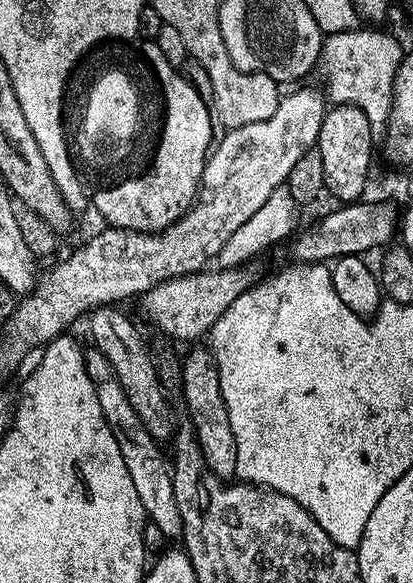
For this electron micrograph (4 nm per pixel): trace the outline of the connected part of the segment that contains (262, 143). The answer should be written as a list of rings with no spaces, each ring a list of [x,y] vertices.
[[[316,95],[314,98],[310,96],[288,97],[283,98],[279,110],[277,111],[277,113],[275,113],[274,117],[272,117],[272,120],[260,122],[256,125],[246,125],[228,129],[223,140],[221,141],[221,144],[219,145],[218,151],[216,151],[215,154],[208,156],[208,158],[206,159],[200,188],[198,190],[195,203],[193,205],[190,205],[177,220],[165,226],[165,228],[158,231],[154,236],[145,236],[141,238],[145,239],[143,239],[141,242],[139,255],[143,257],[143,264],[147,264],[147,272],[143,272],[143,275],[145,276],[140,277],[139,284],[141,286],[145,285],[148,280],[152,279],[181,277],[183,275],[190,274],[191,272],[197,272],[197,270],[203,269],[206,264],[212,263],[216,259],[218,252],[220,252],[221,248],[225,246],[227,240],[231,238],[235,231],[239,230],[239,228],[241,228],[241,226],[243,226],[243,224],[245,224],[245,222],[247,222],[247,220],[249,220],[249,218],[253,216],[254,211],[261,208],[261,205],[266,199],[266,196],[270,195],[270,191],[273,190],[274,187],[278,185],[278,183],[287,180],[290,167],[294,164],[295,158],[300,154],[300,151],[302,151],[303,148],[311,146],[313,142],[320,139],[323,130],[325,113],[327,113],[327,100],[324,95]]]

